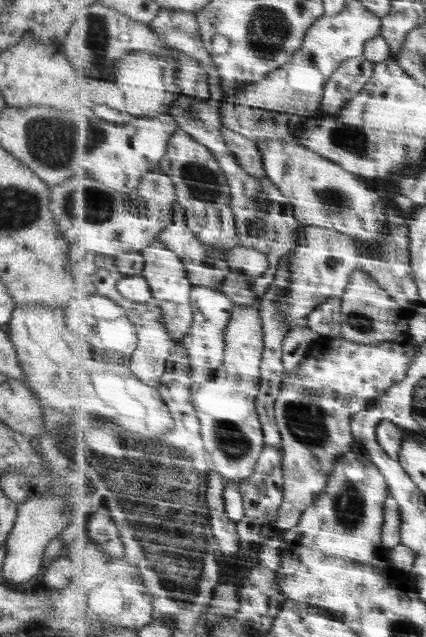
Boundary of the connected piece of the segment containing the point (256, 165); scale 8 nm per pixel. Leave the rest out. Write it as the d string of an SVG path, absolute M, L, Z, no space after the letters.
M222 126L223 138L228 142L232 151L238 156L240 163L256 178L267 176L265 161L259 145L239 131Z

